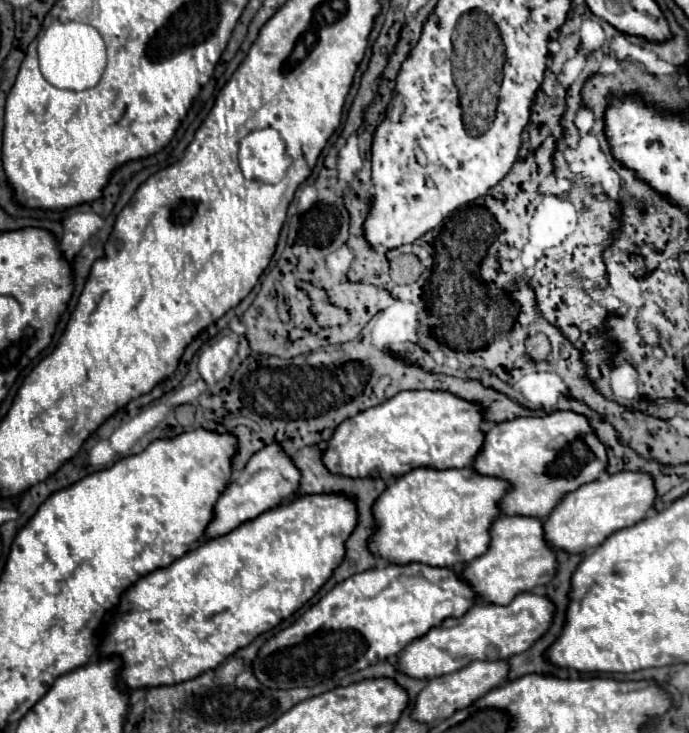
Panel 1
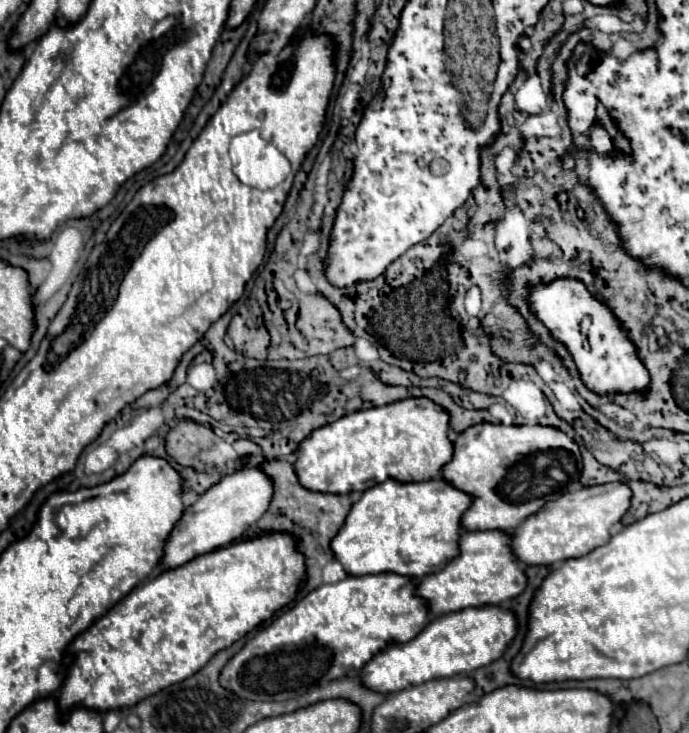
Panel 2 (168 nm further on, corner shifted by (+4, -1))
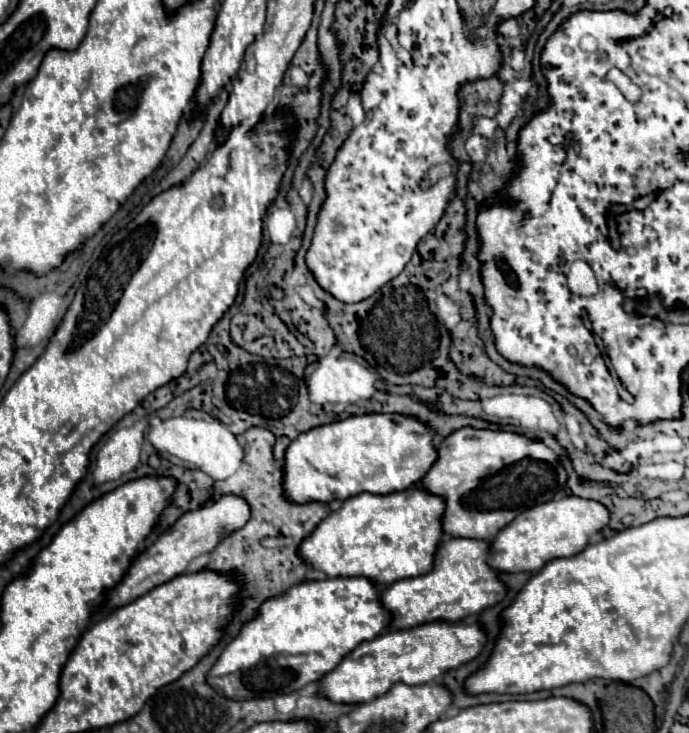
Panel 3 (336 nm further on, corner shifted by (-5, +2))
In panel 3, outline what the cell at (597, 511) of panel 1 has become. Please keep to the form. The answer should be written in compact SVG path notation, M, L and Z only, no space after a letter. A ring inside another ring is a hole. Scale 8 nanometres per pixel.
M566 495L556 501L542 503L538 507L522 511L510 525L506 525L490 547L488 563L496 571L540 571L550 559L570 557L578 555L582 551L590 537L600 533L606 523L610 523L610 511L602 507L602 503L592 499L578 499L576 495Z

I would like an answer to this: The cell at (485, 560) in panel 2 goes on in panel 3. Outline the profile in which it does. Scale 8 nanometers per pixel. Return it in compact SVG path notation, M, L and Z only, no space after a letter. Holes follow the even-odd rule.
M444 537L430 573L402 579L386 587L382 591L382 601L384 607L392 611L392 629L406 629L440 619L460 621L500 603L508 593L508 585L498 577L498 571L490 571L490 565L486 563L486 547L490 547L490 543L482 539Z

